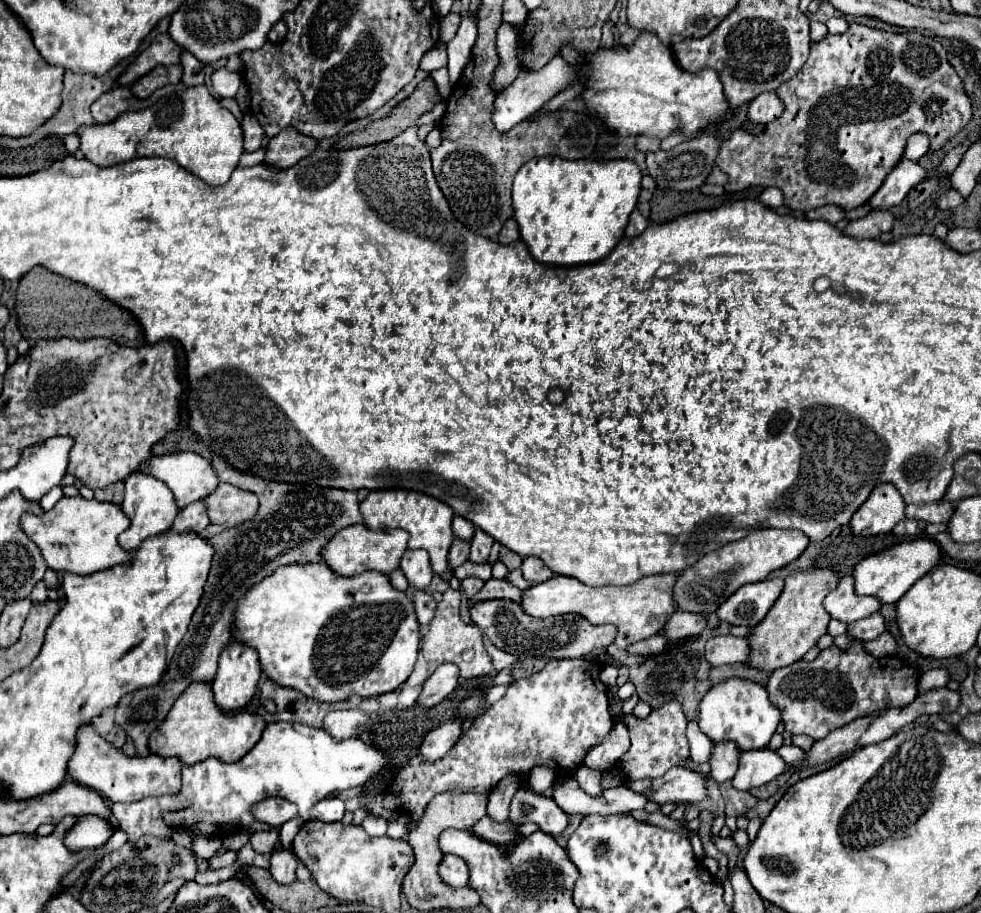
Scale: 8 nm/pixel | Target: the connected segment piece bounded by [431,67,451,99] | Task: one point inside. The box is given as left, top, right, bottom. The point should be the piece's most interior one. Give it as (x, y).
(441, 76)

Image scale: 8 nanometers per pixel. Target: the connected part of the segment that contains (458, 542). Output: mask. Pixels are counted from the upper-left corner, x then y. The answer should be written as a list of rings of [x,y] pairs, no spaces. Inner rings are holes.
[[[455,537],[453,545],[449,549],[449,565],[455,569],[455,567],[463,565],[467,559],[469,559],[469,541]]]

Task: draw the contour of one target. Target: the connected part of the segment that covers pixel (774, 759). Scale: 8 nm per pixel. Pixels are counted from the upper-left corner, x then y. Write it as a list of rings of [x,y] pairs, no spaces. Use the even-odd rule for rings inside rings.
[[[771,749],[745,751],[739,757],[739,771],[733,777],[733,785],[741,791],[749,791],[753,787],[761,787],[773,781],[785,769],[787,769],[787,763],[777,751],[771,751]]]

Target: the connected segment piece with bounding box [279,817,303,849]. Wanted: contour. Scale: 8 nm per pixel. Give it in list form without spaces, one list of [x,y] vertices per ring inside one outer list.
[[[295,817],[295,819],[291,819],[291,821],[287,821],[285,825],[279,827],[279,837],[281,837],[283,849],[291,849],[291,841],[293,841],[293,837],[299,831],[301,825],[303,825],[303,819],[301,817]]]

